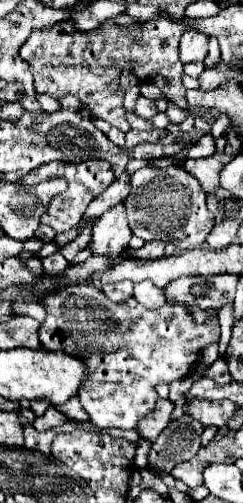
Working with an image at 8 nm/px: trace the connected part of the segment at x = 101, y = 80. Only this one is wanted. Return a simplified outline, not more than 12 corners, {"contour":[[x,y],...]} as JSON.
{"contour":[[166,18],[128,32],[36,28],[20,48],[38,94],[74,94],[128,132],[122,74],[162,74],[188,108]]}

